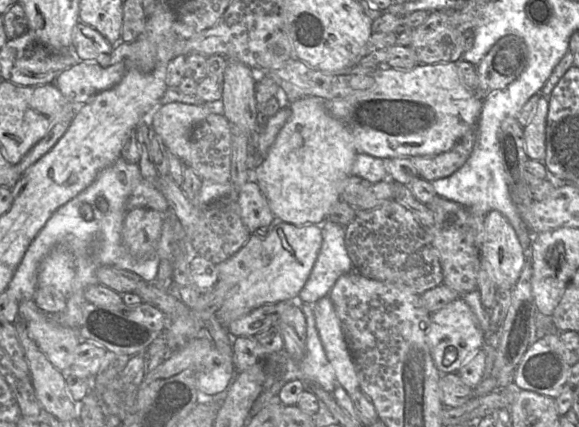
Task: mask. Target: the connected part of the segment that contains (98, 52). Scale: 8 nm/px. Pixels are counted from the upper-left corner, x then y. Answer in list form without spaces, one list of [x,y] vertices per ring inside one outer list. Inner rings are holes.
[[[81,21],[74,28],[73,53],[79,61],[88,64],[108,66],[112,52],[121,43],[124,43],[122,37],[112,44],[95,28]]]

